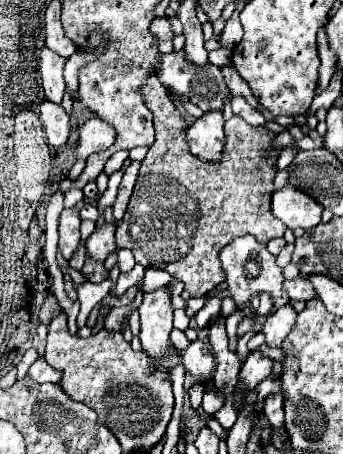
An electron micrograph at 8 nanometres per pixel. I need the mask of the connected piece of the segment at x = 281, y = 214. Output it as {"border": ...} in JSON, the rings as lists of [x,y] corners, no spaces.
{"border":[[[285,185],[275,191],[271,211],[277,219],[281,219],[289,229],[311,229],[321,223],[323,207],[311,199],[307,193],[295,189],[293,185]]]}

